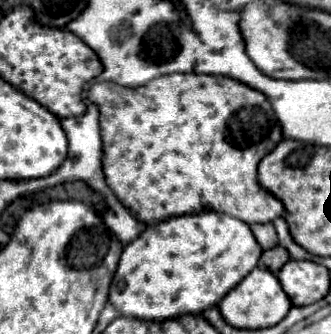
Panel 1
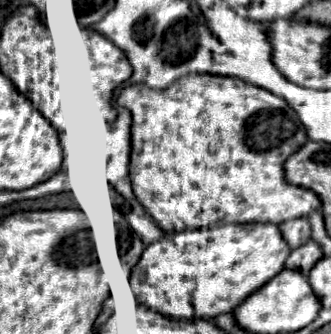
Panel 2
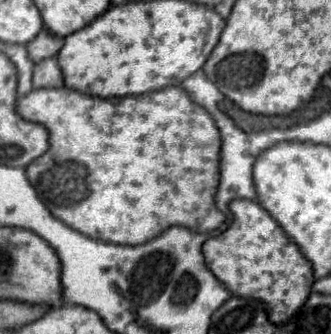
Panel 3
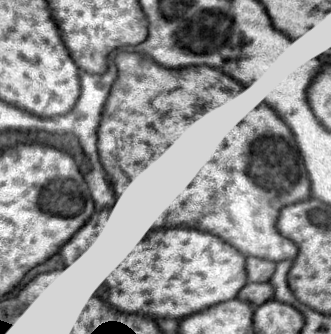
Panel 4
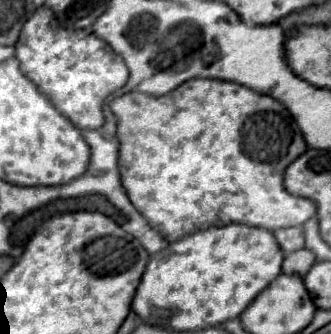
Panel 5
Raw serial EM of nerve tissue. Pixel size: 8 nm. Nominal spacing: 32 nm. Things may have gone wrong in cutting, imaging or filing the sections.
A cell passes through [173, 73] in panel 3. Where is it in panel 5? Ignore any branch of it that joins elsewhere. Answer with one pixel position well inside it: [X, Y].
[214, 275]

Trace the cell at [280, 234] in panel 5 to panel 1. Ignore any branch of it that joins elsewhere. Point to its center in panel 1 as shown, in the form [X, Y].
[266, 236]

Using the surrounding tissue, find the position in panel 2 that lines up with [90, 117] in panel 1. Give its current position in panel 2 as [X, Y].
[124, 123]

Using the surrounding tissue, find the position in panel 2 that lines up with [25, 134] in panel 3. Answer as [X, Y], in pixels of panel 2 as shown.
[307, 176]

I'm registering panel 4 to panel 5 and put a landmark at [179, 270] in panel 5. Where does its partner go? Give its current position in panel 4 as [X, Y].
[140, 256]

